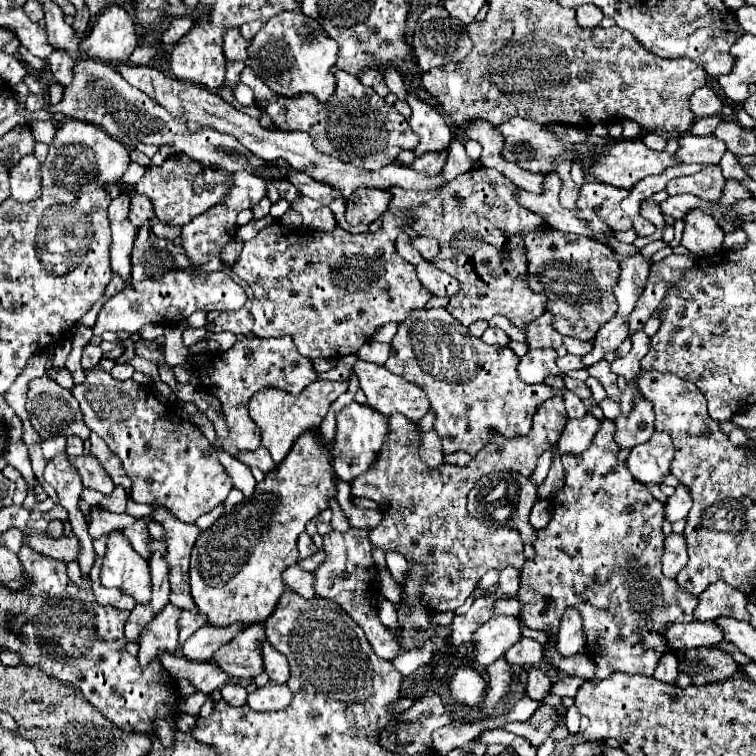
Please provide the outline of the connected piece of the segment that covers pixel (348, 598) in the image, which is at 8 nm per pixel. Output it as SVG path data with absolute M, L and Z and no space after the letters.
M348 528L346 532L338 532L332 530L330 534L324 536L324 552L326 552L326 560L316 568L314 572L314 592L320 598L328 598L332 602L336 602L338 606L342 606L352 620L356 620L356 624L366 632L366 638L372 646L372 650L386 660L392 660L398 656L400 646L396 644L396 640L392 638L392 634L386 630L386 626L380 622L378 614L376 614L376 598L380 592L380 582L376 580L378 570L376 564L372 560L372 544L370 544L370 530L362 530L362 528Z

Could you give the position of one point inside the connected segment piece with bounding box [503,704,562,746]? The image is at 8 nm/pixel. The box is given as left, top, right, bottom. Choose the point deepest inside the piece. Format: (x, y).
(537, 729)

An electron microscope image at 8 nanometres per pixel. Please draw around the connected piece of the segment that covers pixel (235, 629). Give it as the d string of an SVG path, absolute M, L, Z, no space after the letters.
M234 622L230 626L212 626L206 624L200 630L196 630L196 634L192 634L182 646L180 652L190 658L190 660L198 660L198 662L208 662L212 660L214 652L230 642L232 638L236 638L246 626L242 622Z

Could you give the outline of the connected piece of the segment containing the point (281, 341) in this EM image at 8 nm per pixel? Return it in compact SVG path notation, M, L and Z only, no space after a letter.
M288 336L246 338L242 342L236 342L230 350L214 356L212 370L200 368L198 388L214 394L222 402L222 412L230 428L230 438L238 444L238 448L256 450L260 448L260 430L252 426L252 418L248 414L248 400L252 398L252 394L264 386L276 386L280 390L298 394L316 378L318 378L318 372L314 370L312 360L302 358L298 350L290 344Z

